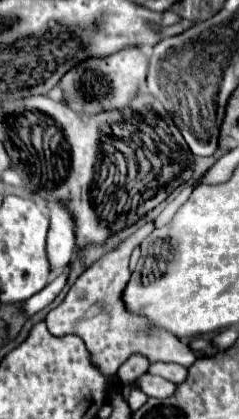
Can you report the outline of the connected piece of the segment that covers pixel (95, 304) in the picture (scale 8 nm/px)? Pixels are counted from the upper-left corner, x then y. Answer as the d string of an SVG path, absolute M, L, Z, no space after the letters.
M155 221L145 223L131 237L121 241L113 251L105 253L91 267L87 267L77 277L77 281L73 283L73 287L69 289L69 293L65 295L61 305L51 309L45 317L45 323L47 323L47 329L51 335L55 335L55 337L61 337L67 333L79 335L85 341L93 363L107 375L113 375L131 353L143 353L149 357L151 363L173 361L173 363L181 363L183 367L189 367L195 361L195 355L191 353L191 349L185 343L181 343L177 337L173 337L165 331L157 331L157 333L149 335L145 319L127 313L121 303L121 293L131 277L131 271L129 271L131 251L147 235L151 235L153 229L155 229Z

